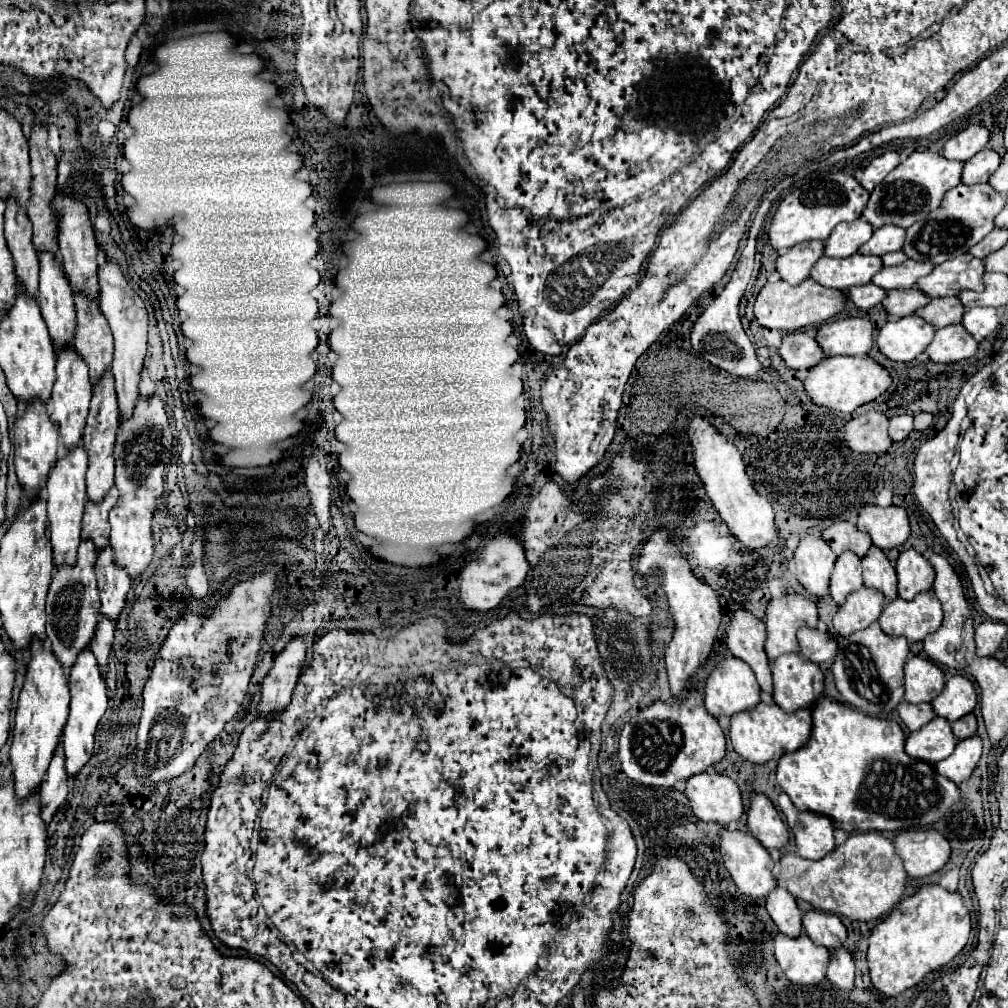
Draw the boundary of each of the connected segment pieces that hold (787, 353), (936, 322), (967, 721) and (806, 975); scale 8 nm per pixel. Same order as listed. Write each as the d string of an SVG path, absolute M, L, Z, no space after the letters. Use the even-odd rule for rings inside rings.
M794 332L794 334L782 336L778 354L786 362L786 366L792 370L808 370L816 366L816 362L826 358L822 348L806 332Z
M934 298L924 308L916 310L916 316L924 318L934 328L942 328L948 324L960 324L964 314L964 306L960 300L954 298Z
M966 714L964 718L960 718L956 724L952 724L952 732L958 740L970 738L976 734L976 716L974 714Z
M802 932L798 938L788 938L786 934L774 936L776 962L794 984L818 984L826 976L830 962L830 950L812 944L812 940Z

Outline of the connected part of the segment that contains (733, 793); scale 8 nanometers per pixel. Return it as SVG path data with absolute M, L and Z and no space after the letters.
M712 770L688 778L684 794L688 796L692 812L704 822L728 826L734 824L744 812L736 782Z

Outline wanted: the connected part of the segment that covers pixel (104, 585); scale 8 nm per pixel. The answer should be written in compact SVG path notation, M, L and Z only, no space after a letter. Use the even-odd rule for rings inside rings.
M106 546L100 552L94 570L96 570L96 580L98 580L100 604L102 604L100 612L102 612L102 616L116 622L120 618L126 602L128 602L130 578L122 568L118 568L114 564L110 546Z

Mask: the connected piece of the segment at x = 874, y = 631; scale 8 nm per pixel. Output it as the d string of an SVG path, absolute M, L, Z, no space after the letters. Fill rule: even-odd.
M872 622L872 626L840 638L838 656L834 658L832 672L836 688L842 694L842 700L870 716L884 716L888 712L894 712L904 696L902 668L908 656L910 656L908 640L884 634L878 622Z

